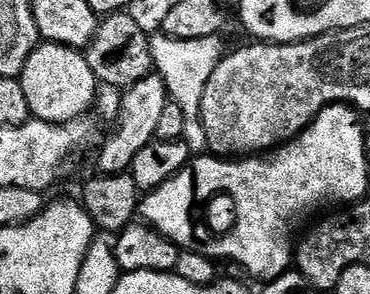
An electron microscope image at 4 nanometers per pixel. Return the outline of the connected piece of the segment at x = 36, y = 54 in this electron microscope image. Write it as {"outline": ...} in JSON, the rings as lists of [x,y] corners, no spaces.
{"outline":[[[41,43],[26,58],[26,66],[20,71],[22,94],[26,94],[29,113],[47,124],[68,124],[89,115],[96,100],[98,81],[90,70],[83,51],[61,44]]]}

